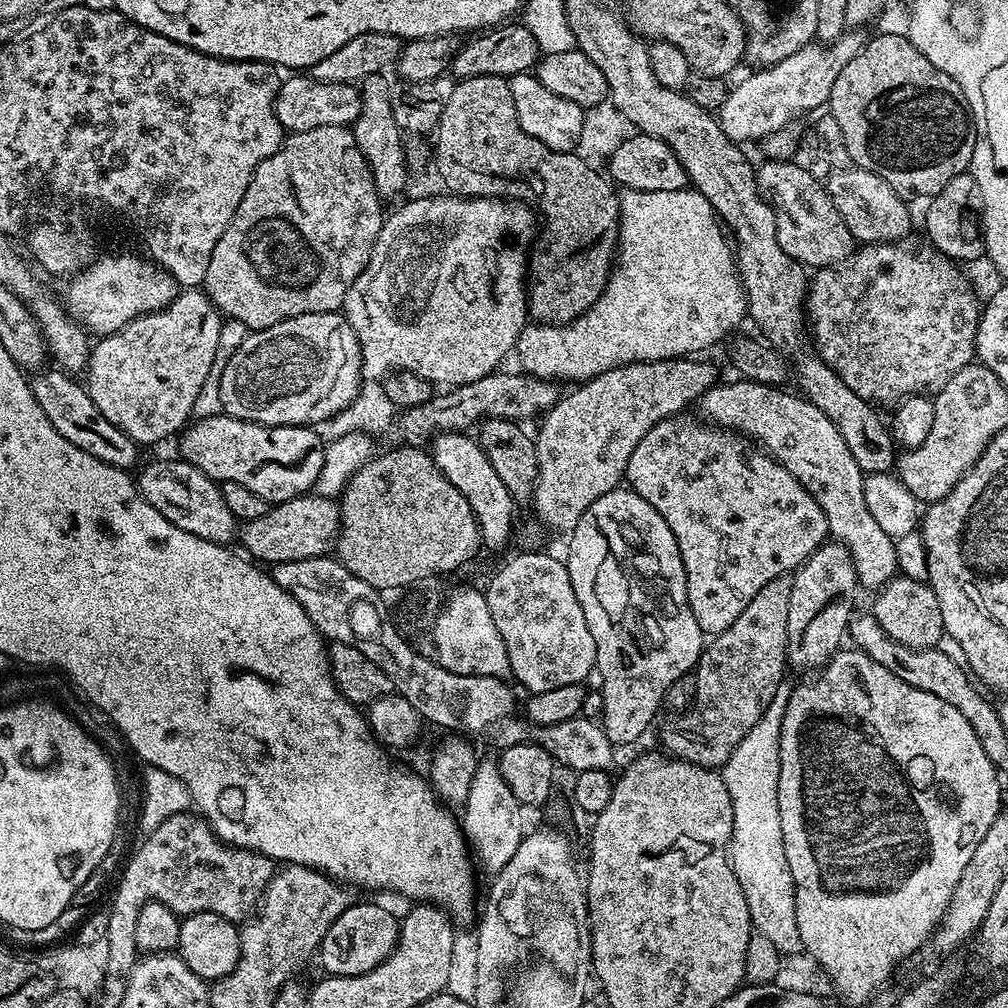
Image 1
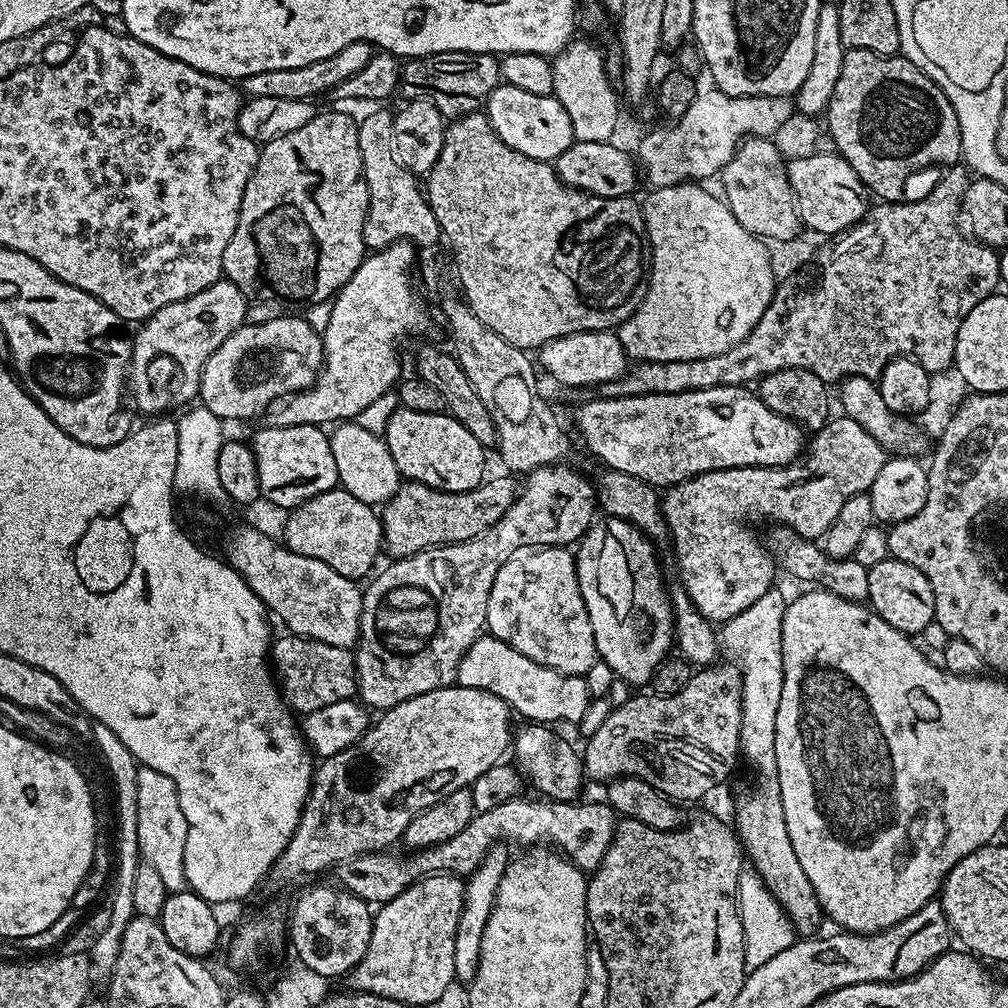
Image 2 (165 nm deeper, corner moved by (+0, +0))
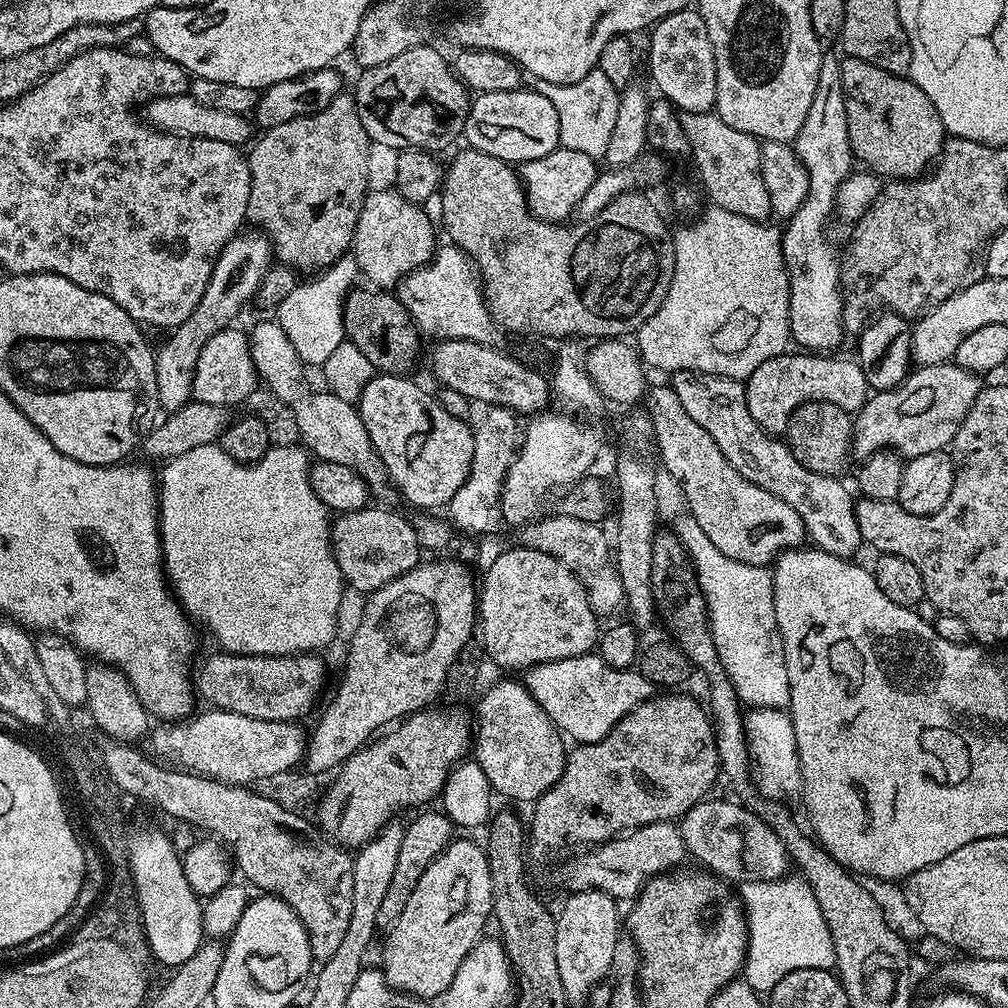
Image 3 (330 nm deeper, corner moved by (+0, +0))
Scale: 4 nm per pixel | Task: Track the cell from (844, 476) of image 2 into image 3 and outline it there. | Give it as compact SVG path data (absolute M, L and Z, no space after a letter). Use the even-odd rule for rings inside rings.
M926 364L909 371L896 388L869 395L852 421L853 457L867 458L884 449L904 458L945 451L982 387L981 377L960 364Z

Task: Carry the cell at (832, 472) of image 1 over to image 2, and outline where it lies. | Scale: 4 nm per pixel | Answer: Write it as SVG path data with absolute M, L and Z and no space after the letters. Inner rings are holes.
M719 384L706 390L690 390L678 394L646 394L645 396L609 396L607 398L595 398L588 400L576 412L576 428L584 439L584 444L613 472L622 474L634 474L634 478L642 478L642 482L651 484L657 489L664 490L674 484L681 484L684 480L691 480L702 472L713 472L723 468L786 468L790 464L797 463L801 459L806 448L806 432L794 421L786 419L782 414L774 414L770 406L766 406L760 400L759 395L748 393L749 389L734 384Z

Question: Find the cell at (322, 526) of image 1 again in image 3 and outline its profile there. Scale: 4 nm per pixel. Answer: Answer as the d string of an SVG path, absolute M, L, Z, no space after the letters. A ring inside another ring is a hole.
M365 506L356 512L337 515L331 521L332 555L344 575L345 585L356 592L371 594L386 582L406 574L421 563L422 547L415 523L388 508Z

